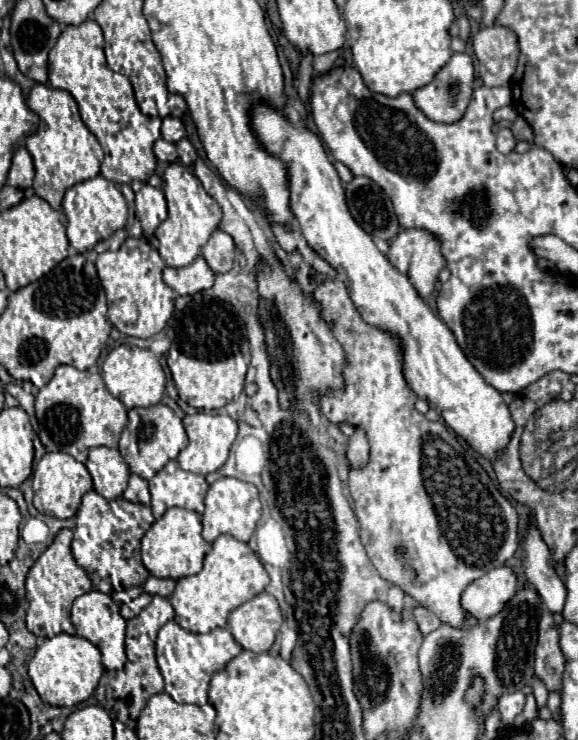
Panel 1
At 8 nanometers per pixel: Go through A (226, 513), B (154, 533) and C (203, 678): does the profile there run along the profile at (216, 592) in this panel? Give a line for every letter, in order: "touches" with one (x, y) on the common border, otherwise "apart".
A: touches (229, 535)
B: touches (200, 569)
C: touches (195, 632)

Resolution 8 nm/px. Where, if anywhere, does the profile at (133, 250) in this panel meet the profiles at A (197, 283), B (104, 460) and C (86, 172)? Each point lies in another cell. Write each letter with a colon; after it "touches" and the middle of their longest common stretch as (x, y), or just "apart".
A: touches (167, 284)
B: apart
C: apart

